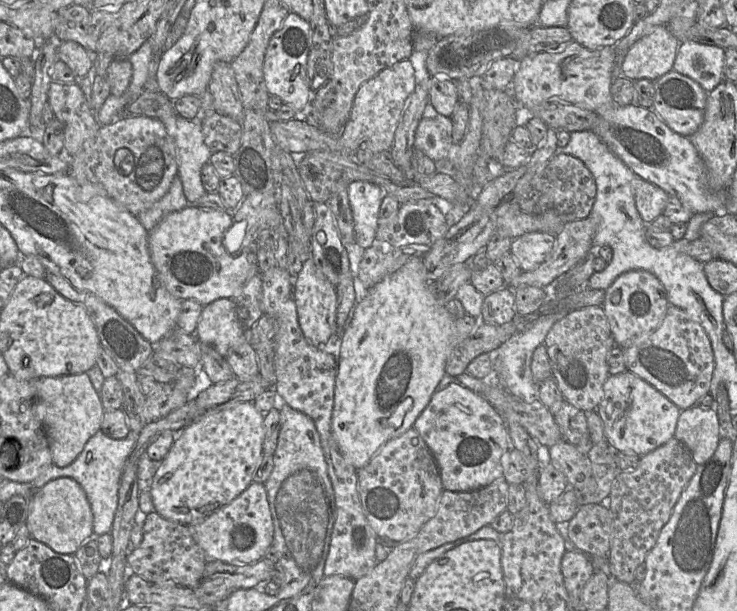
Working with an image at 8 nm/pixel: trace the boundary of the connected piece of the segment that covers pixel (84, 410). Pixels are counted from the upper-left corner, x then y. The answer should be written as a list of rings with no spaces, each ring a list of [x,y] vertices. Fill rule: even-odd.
[[[87,373],[43,377],[36,381],[35,413],[47,437],[52,461],[59,467],[71,464],[87,441],[99,430],[105,409]]]

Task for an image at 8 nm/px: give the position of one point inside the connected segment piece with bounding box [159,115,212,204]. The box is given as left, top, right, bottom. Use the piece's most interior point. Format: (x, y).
(192, 153)

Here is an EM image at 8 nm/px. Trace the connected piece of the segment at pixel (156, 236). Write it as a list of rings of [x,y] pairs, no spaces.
[[[188,205],[169,213],[149,232],[151,261],[166,289],[177,299],[192,299],[202,306],[221,298],[233,299],[257,272],[256,253],[245,251],[232,256],[224,246],[224,236],[233,217],[228,211]]]

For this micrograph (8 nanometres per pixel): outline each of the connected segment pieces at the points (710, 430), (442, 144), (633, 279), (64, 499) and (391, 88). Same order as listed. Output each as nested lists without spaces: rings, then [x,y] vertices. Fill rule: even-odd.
[[[692,406],[681,410],[675,438],[691,453],[696,464],[707,462],[720,441],[720,425],[716,410]]]
[[[430,102],[417,127],[414,148],[435,162],[446,161],[453,152],[451,118],[438,114]]]
[[[631,270],[618,276],[606,289],[602,307],[615,344],[621,348],[628,348],[657,329],[669,305],[665,289],[654,274],[645,270]]]
[[[70,477],[53,479],[30,496],[26,525],[32,538],[60,554],[74,555],[85,541],[94,537],[90,503],[81,485]]]
[[[408,59],[383,69],[364,82],[355,95],[350,117],[338,136],[340,144],[352,151],[358,149],[374,153],[390,151],[398,122],[415,85],[415,70]]]

